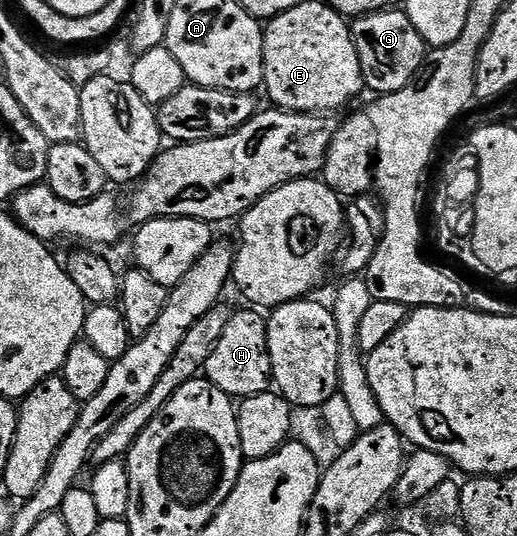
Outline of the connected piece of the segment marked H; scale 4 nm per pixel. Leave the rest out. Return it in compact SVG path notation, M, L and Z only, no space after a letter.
M236 310L231 316L225 333L217 341L205 368L206 378L226 395L242 401L251 395L259 395L272 386L271 362L267 348L267 320L258 310Z

